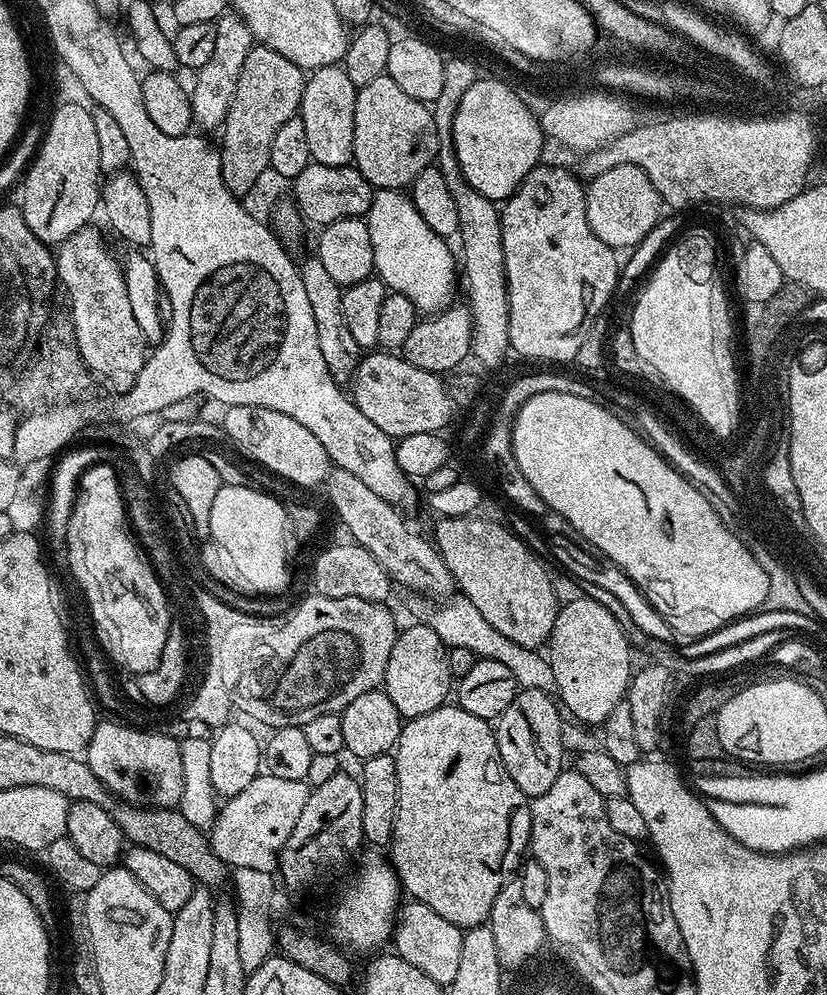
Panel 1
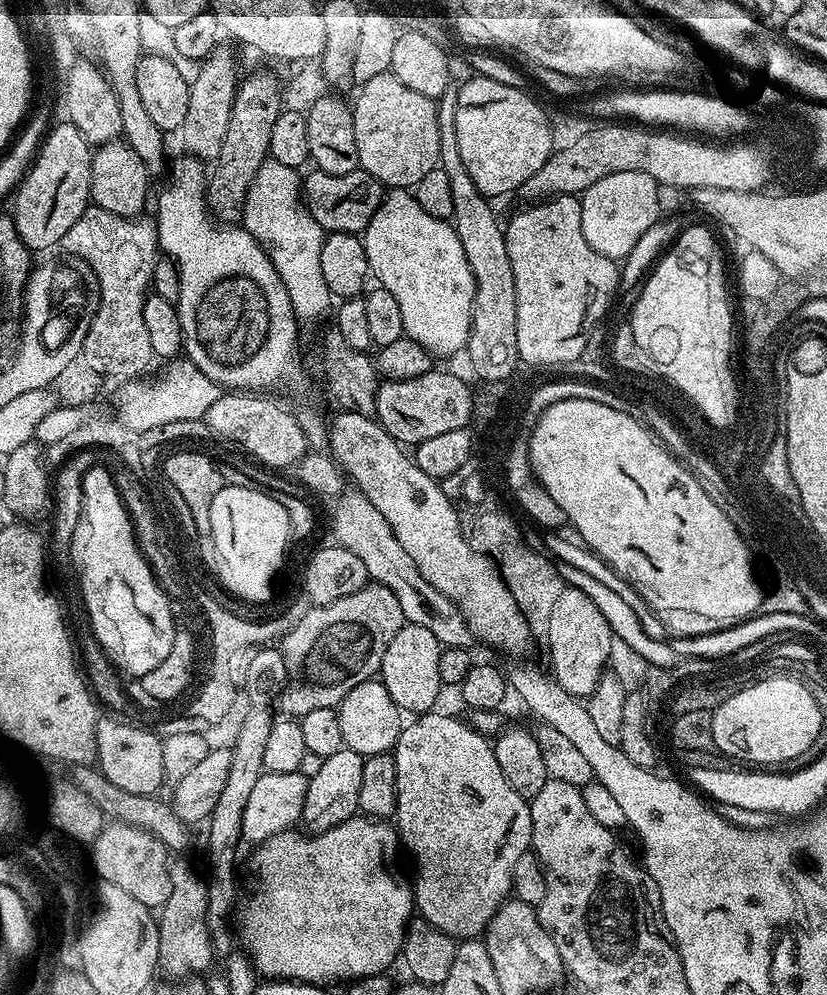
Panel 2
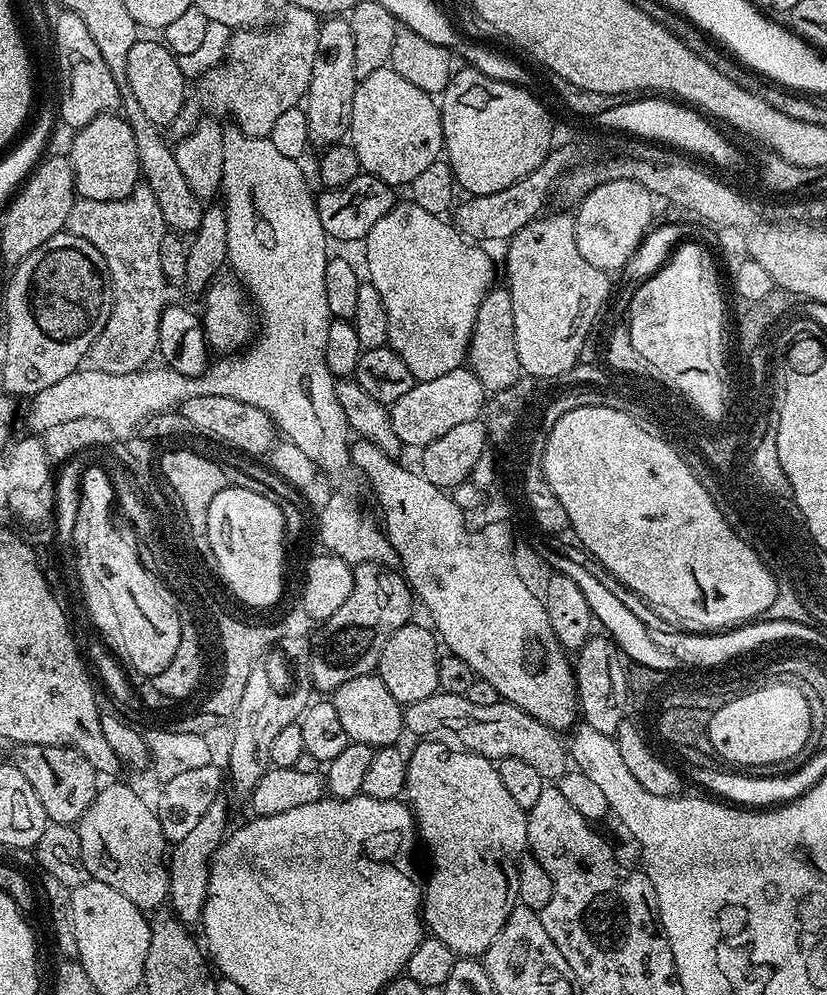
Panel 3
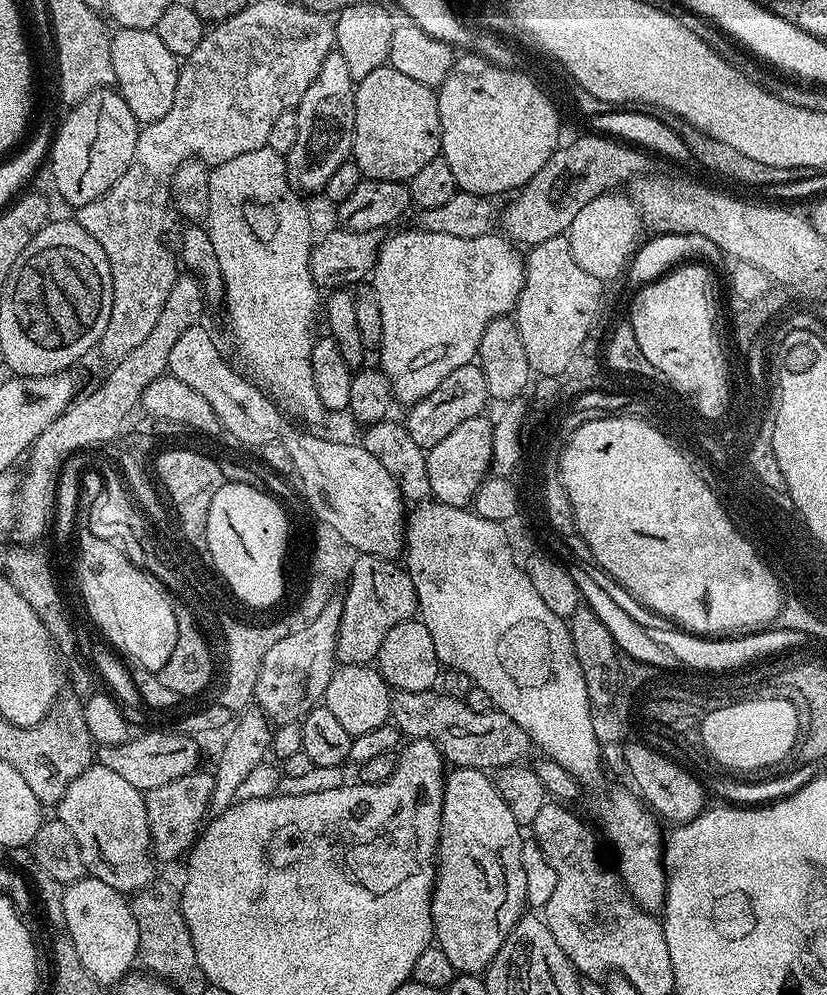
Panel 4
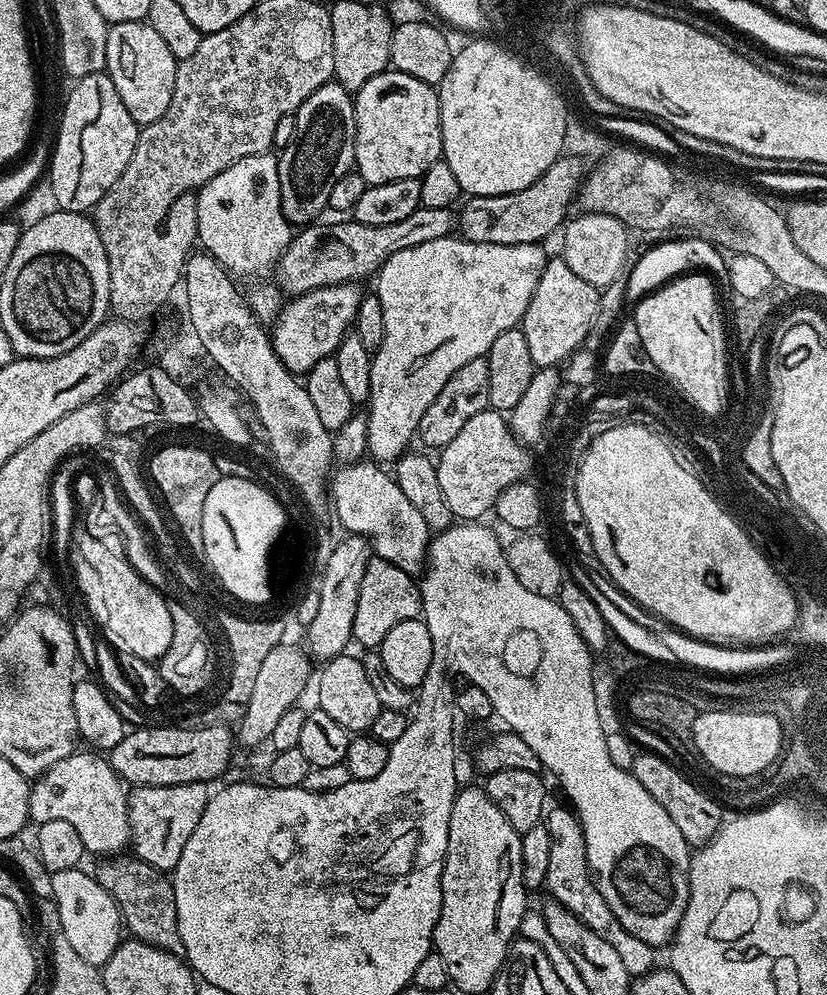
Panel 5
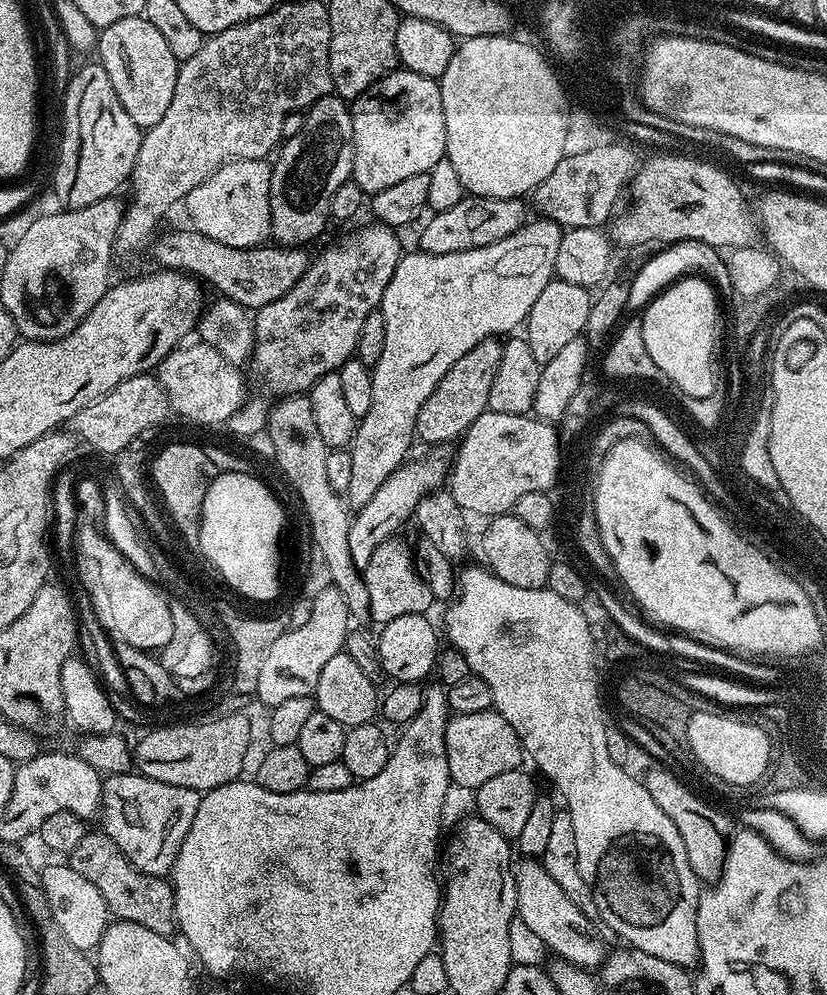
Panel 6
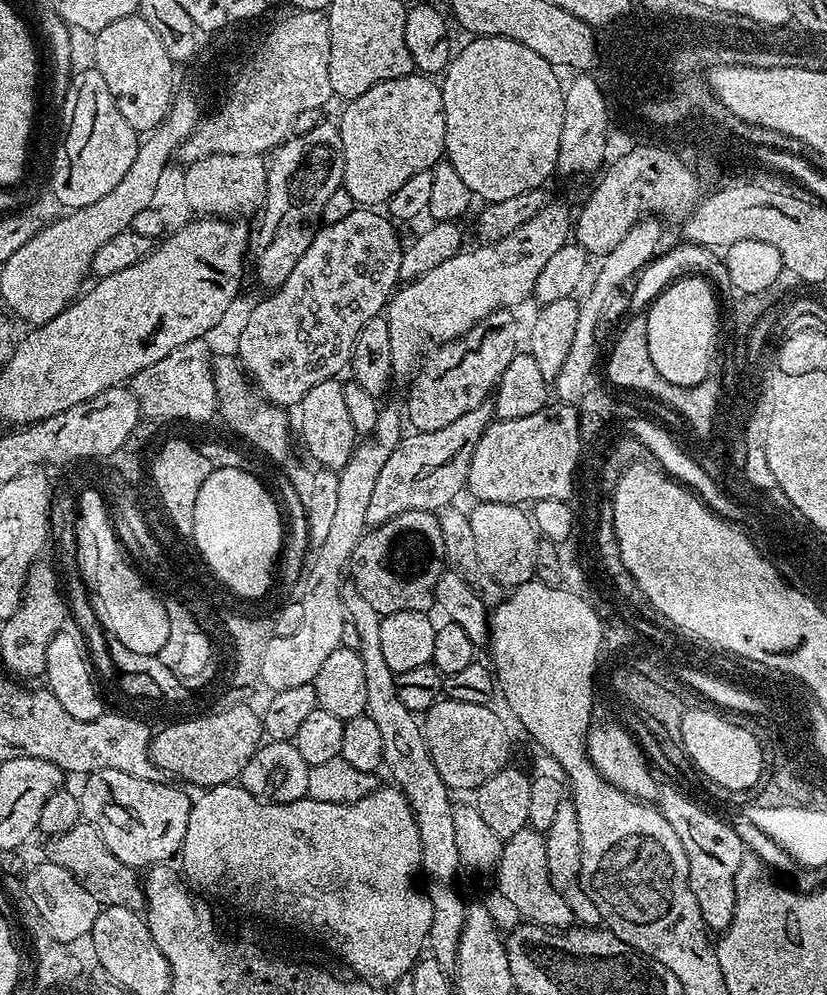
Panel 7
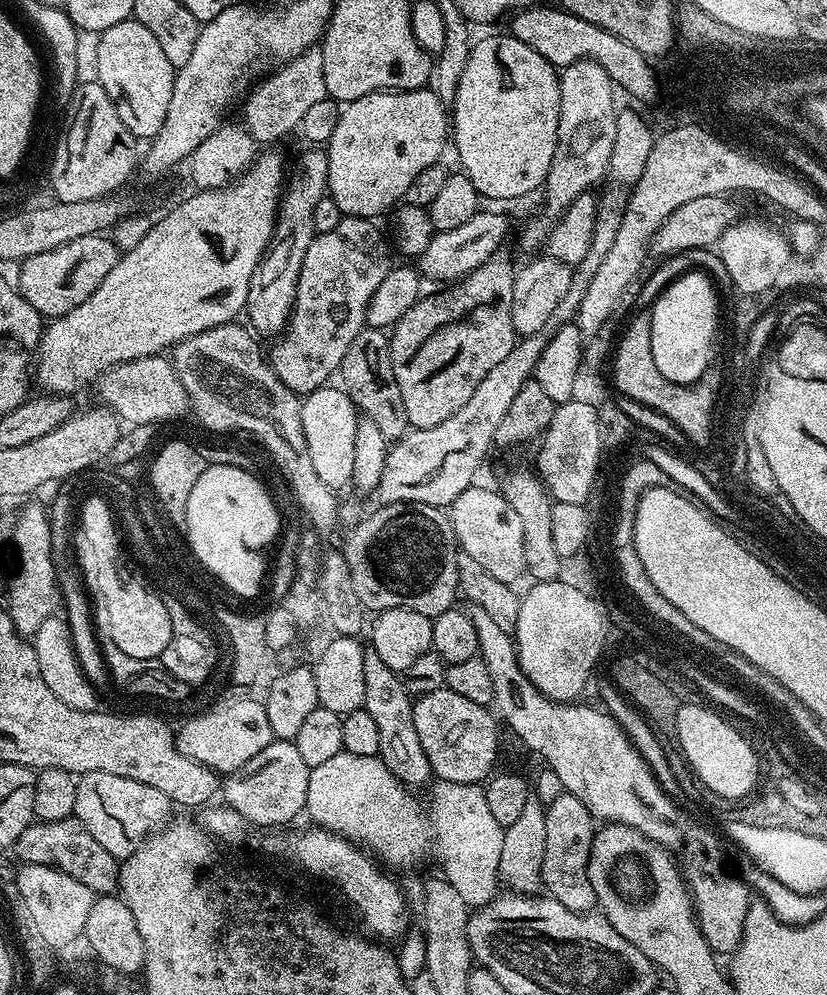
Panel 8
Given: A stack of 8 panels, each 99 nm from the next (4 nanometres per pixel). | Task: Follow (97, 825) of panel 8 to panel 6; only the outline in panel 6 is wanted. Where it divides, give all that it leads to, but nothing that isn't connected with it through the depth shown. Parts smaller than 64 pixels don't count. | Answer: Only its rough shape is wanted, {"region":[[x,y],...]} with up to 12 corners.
{"region":[[132,770],[105,775],[102,831],[167,877],[201,793]]}

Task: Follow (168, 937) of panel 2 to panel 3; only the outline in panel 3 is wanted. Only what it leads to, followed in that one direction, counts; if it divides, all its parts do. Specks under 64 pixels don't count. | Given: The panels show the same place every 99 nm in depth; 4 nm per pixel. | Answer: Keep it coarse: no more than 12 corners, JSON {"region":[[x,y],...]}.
{"region":[[228,804],[210,810],[167,857],[176,919],[200,923],[208,867],[229,831]]}

